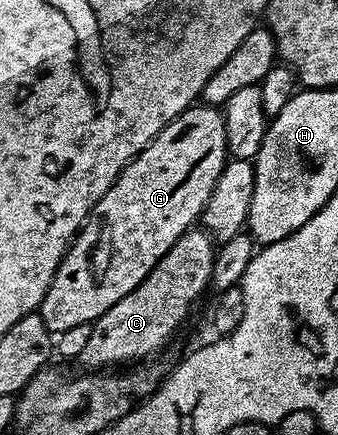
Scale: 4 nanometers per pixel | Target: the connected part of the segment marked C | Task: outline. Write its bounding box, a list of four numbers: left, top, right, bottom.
[77,229,216,369]

